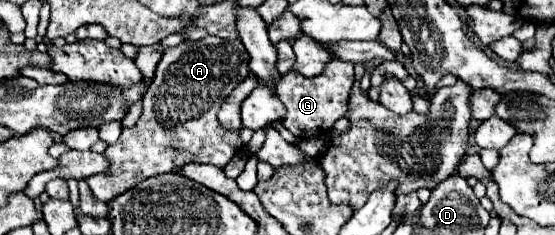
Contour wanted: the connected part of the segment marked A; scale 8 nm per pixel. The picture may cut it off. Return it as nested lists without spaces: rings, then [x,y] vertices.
[[[205,37],[201,41],[185,41],[183,45],[169,47],[161,61],[157,63],[155,77],[143,97],[143,113],[137,121],[137,125],[123,129],[119,141],[115,145],[109,145],[105,151],[105,157],[111,163],[111,169],[99,175],[93,175],[87,179],[87,185],[91,187],[93,195],[99,201],[113,201],[117,195],[133,189],[137,183],[159,175],[169,173],[179,167],[183,167],[189,161],[195,163],[211,163],[215,167],[227,165],[227,161],[241,151],[239,135],[233,131],[225,131],[217,121],[217,111],[227,99],[227,95],[245,79],[249,77],[249,55],[241,43],[241,39],[221,39],[221,37]]]

